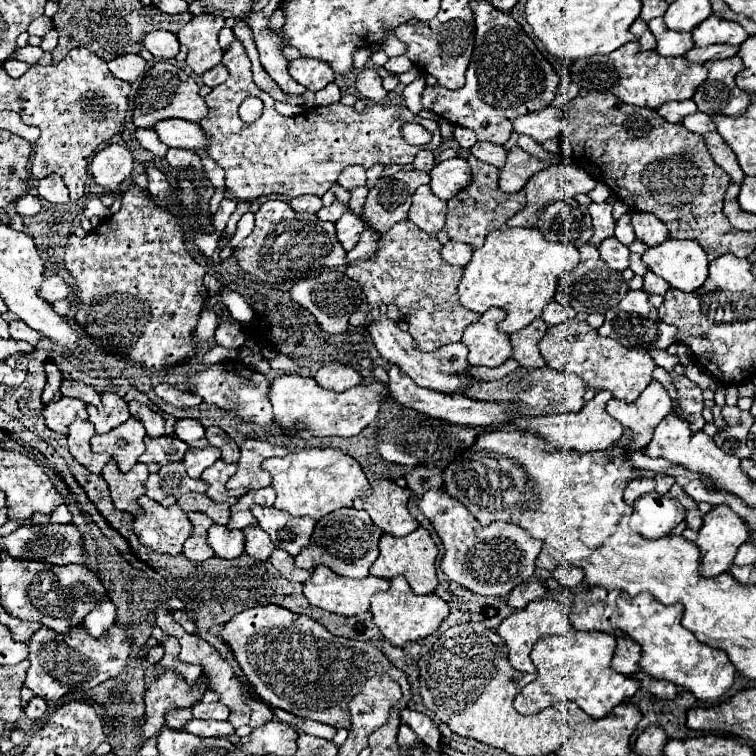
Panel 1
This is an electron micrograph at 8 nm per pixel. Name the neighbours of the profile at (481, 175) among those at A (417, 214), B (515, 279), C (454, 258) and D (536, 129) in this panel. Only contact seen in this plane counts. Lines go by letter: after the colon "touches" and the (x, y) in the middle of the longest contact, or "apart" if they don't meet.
A: touches (445, 215)
B: touches (488, 235)
C: touches (463, 242)
D: apart

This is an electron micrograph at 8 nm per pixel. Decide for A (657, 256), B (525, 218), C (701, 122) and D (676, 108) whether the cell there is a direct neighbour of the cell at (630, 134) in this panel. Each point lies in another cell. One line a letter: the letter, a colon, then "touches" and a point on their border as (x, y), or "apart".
A: touches (696, 242)
B: touches (586, 171)
C: touches (691, 130)
D: touches (666, 119)

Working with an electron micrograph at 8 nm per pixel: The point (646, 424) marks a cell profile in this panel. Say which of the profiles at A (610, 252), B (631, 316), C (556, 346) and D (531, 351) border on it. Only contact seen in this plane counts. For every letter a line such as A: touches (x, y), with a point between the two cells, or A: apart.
A: apart
B: apart
C: touches (636, 397)
D: apart

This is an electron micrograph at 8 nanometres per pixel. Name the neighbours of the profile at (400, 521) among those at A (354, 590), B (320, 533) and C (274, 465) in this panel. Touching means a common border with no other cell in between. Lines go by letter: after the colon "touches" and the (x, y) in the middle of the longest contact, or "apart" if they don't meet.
A: apart
B: touches (370, 518)
C: touches (363, 496)

